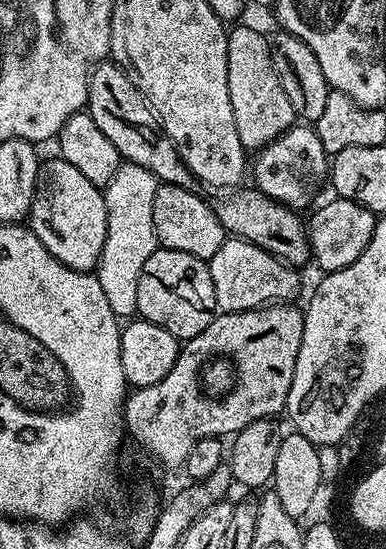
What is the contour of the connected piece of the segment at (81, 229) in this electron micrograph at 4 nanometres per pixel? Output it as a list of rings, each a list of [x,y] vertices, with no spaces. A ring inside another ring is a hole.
[[[43,159],[38,169],[28,227],[61,264],[77,272],[93,273],[104,250],[108,226],[106,197],[103,189],[92,186],[92,182],[88,182],[72,162],[53,159]]]

